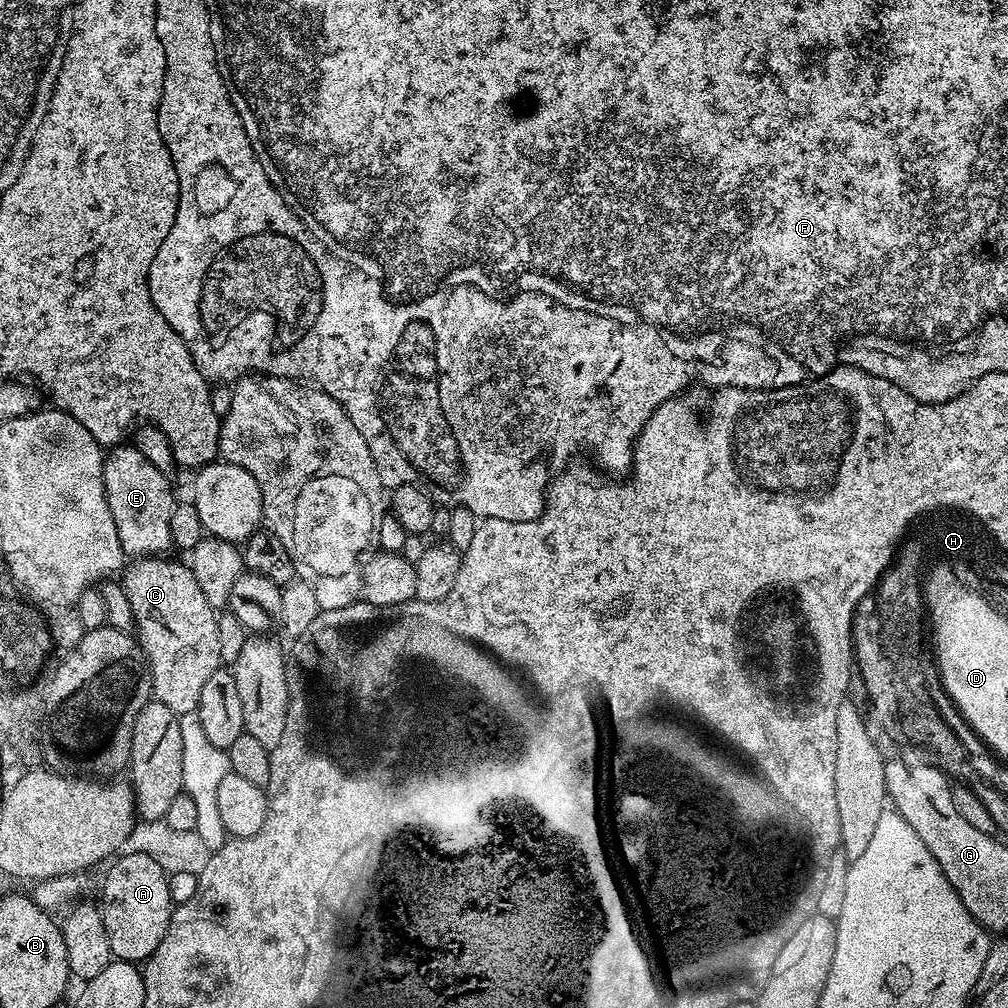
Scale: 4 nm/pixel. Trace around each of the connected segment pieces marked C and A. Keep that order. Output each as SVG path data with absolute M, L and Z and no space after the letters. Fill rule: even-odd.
M133 559L123 569L122 585L136 623L134 635L152 673L152 695L181 717L197 711L202 686L221 667L218 612L206 602L187 563L168 559Z
M125 851L117 855L107 868L98 907L106 926L110 950L115 959L143 962L158 950L158 942L162 942L172 917L174 905L170 898L169 873L144 852Z

